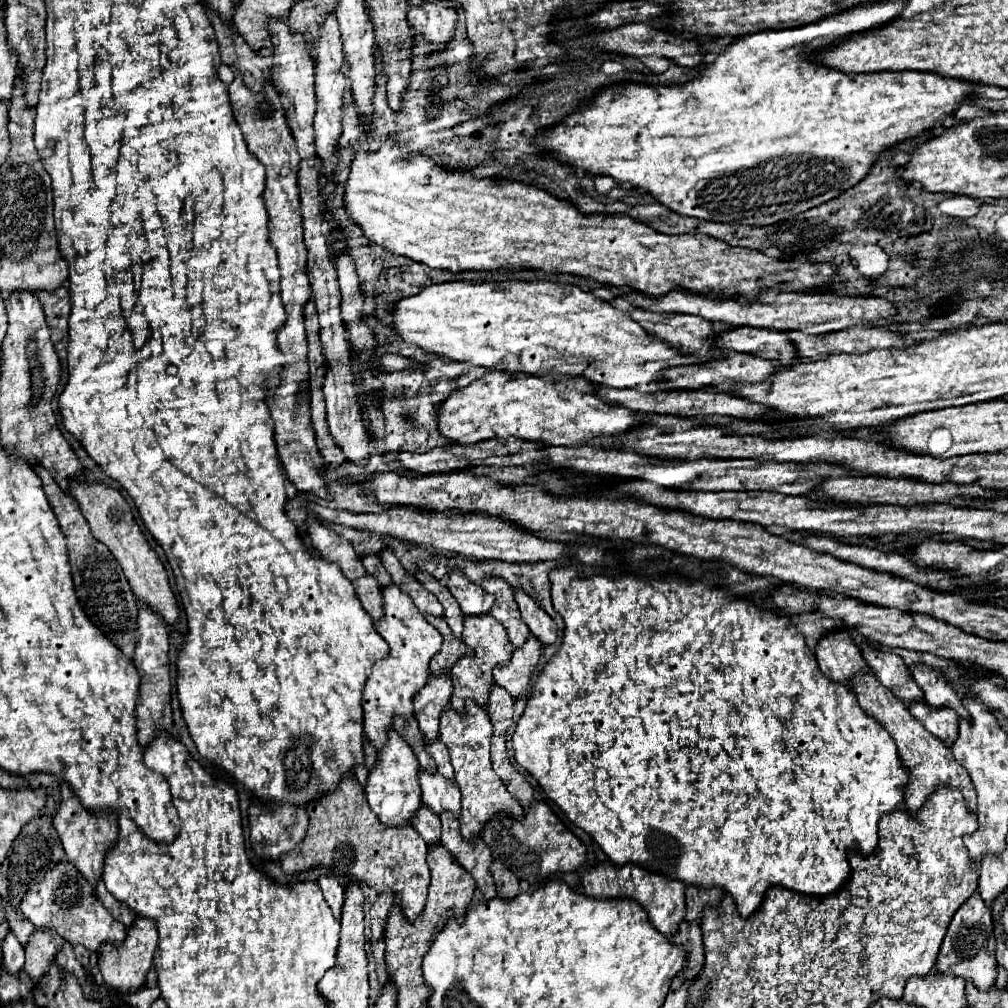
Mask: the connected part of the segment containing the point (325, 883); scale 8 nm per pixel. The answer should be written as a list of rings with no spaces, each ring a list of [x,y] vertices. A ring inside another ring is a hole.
[[[321,876],[319,878],[319,884],[323,888],[323,896],[325,896],[325,902],[329,904],[329,908],[333,910],[335,918],[341,916],[341,906],[343,906],[343,886],[339,884],[337,878],[333,876]]]

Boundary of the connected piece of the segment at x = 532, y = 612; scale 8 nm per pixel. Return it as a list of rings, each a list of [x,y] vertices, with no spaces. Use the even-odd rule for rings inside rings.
[[[523,590],[515,592],[515,602],[519,604],[521,618],[529,626],[531,634],[537,636],[543,644],[553,644],[557,638],[557,626],[551,620],[551,616]]]

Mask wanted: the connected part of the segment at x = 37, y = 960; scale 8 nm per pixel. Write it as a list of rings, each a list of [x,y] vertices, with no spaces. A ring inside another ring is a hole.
[[[49,928],[33,932],[33,936],[29,938],[29,944],[25,944],[27,962],[23,968],[33,982],[37,982],[41,976],[47,974],[49,964],[53,962],[61,946],[63,946],[63,938],[57,936],[57,932]]]

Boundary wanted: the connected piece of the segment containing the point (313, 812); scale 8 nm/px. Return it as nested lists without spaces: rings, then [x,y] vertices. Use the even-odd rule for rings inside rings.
[[[347,772],[341,784],[325,800],[309,804],[309,830],[303,842],[281,856],[281,866],[287,874],[323,864],[327,868],[351,868],[353,876],[365,882],[369,888],[383,892],[391,888],[401,902],[401,908],[409,920],[415,920],[423,910],[429,888],[427,868],[427,844],[411,824],[383,826],[377,814],[369,808],[363,794],[363,786],[357,782],[355,772]]]

